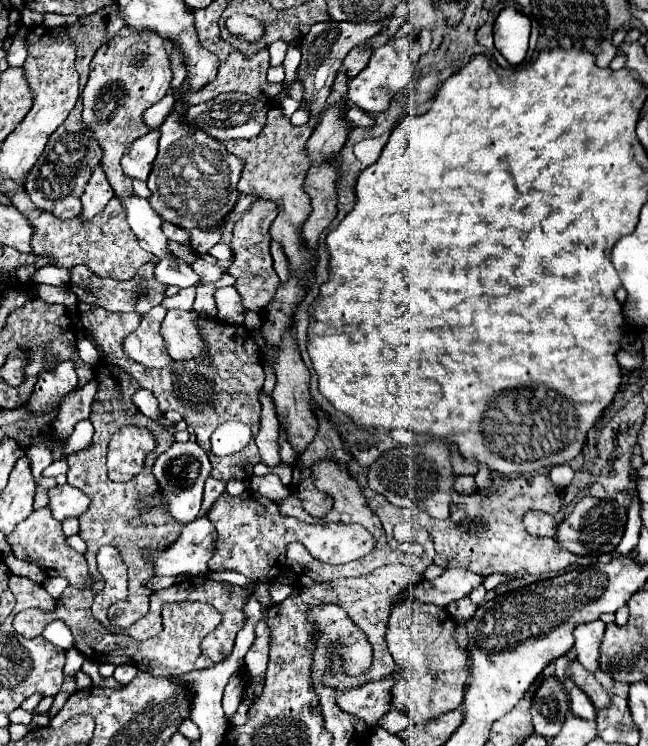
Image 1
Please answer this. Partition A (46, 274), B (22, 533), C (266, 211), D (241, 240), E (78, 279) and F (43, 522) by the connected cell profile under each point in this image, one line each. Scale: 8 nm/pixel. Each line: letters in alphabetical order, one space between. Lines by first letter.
A
B F
C D
E

